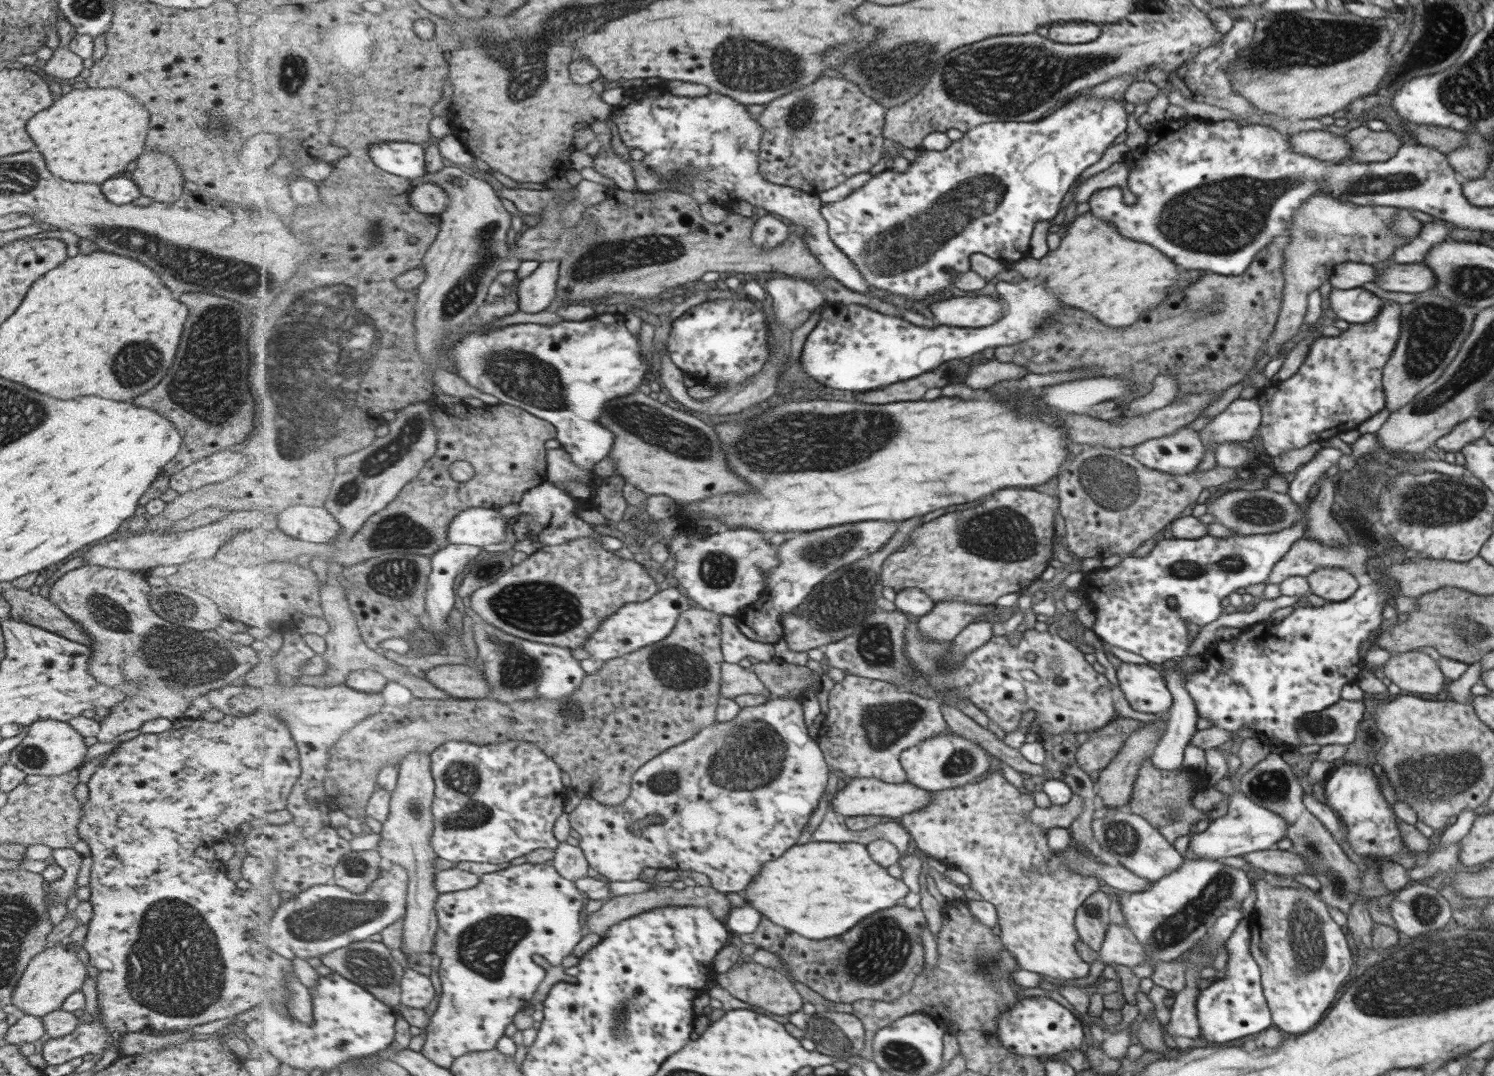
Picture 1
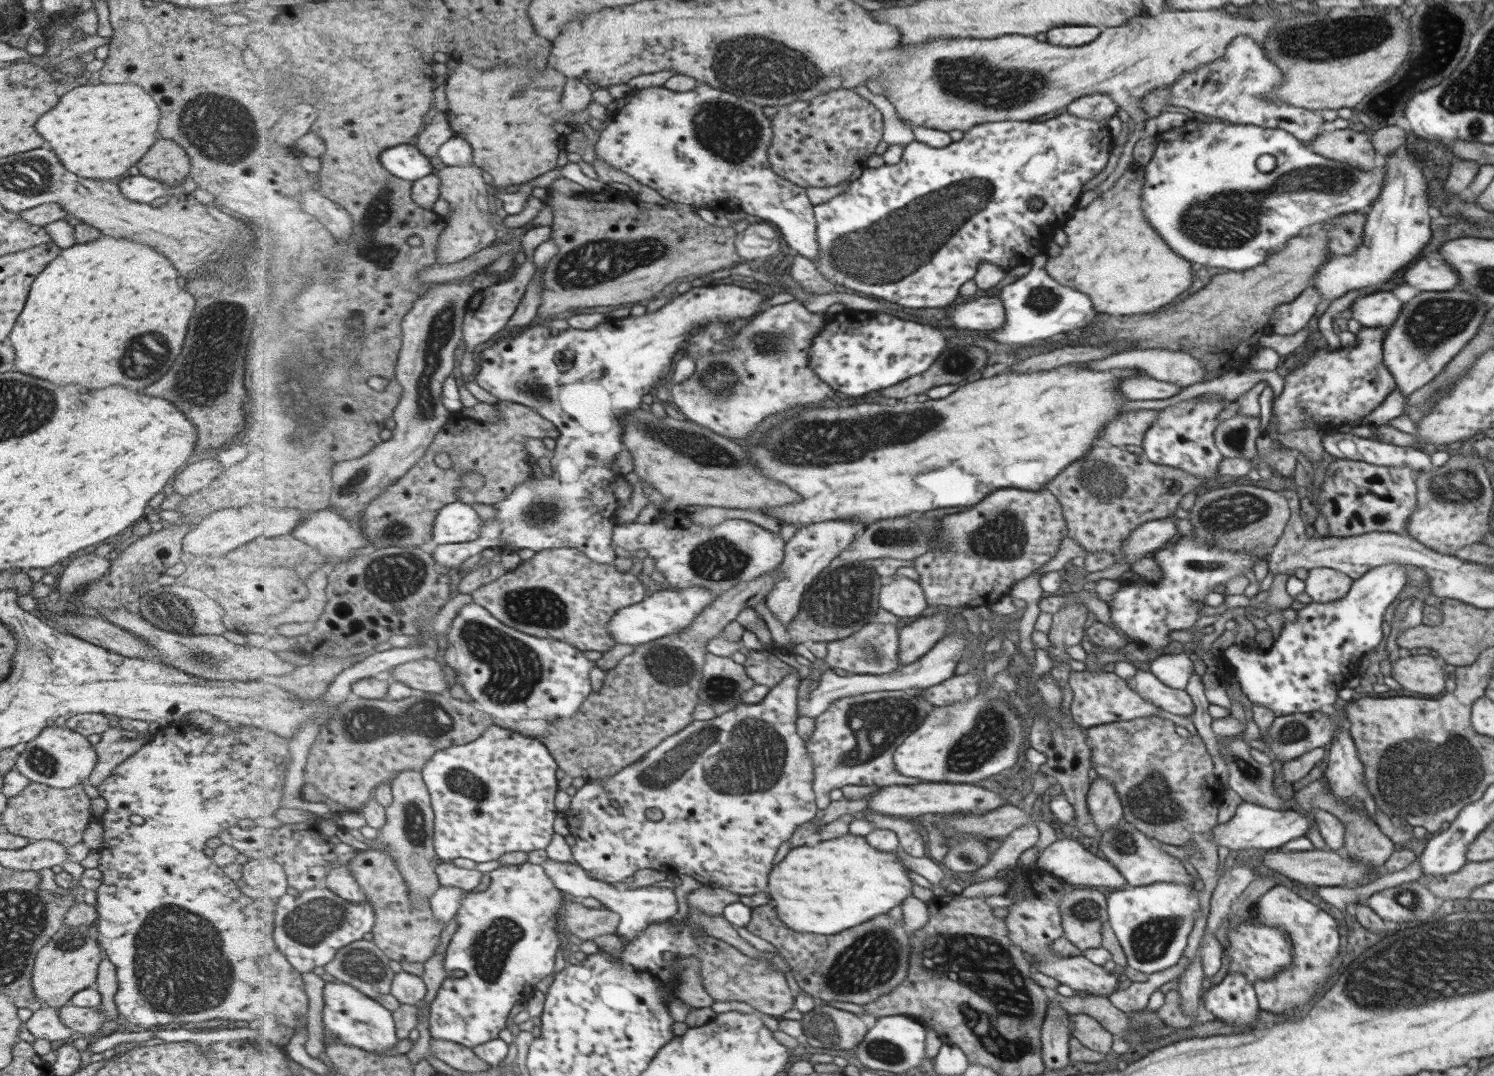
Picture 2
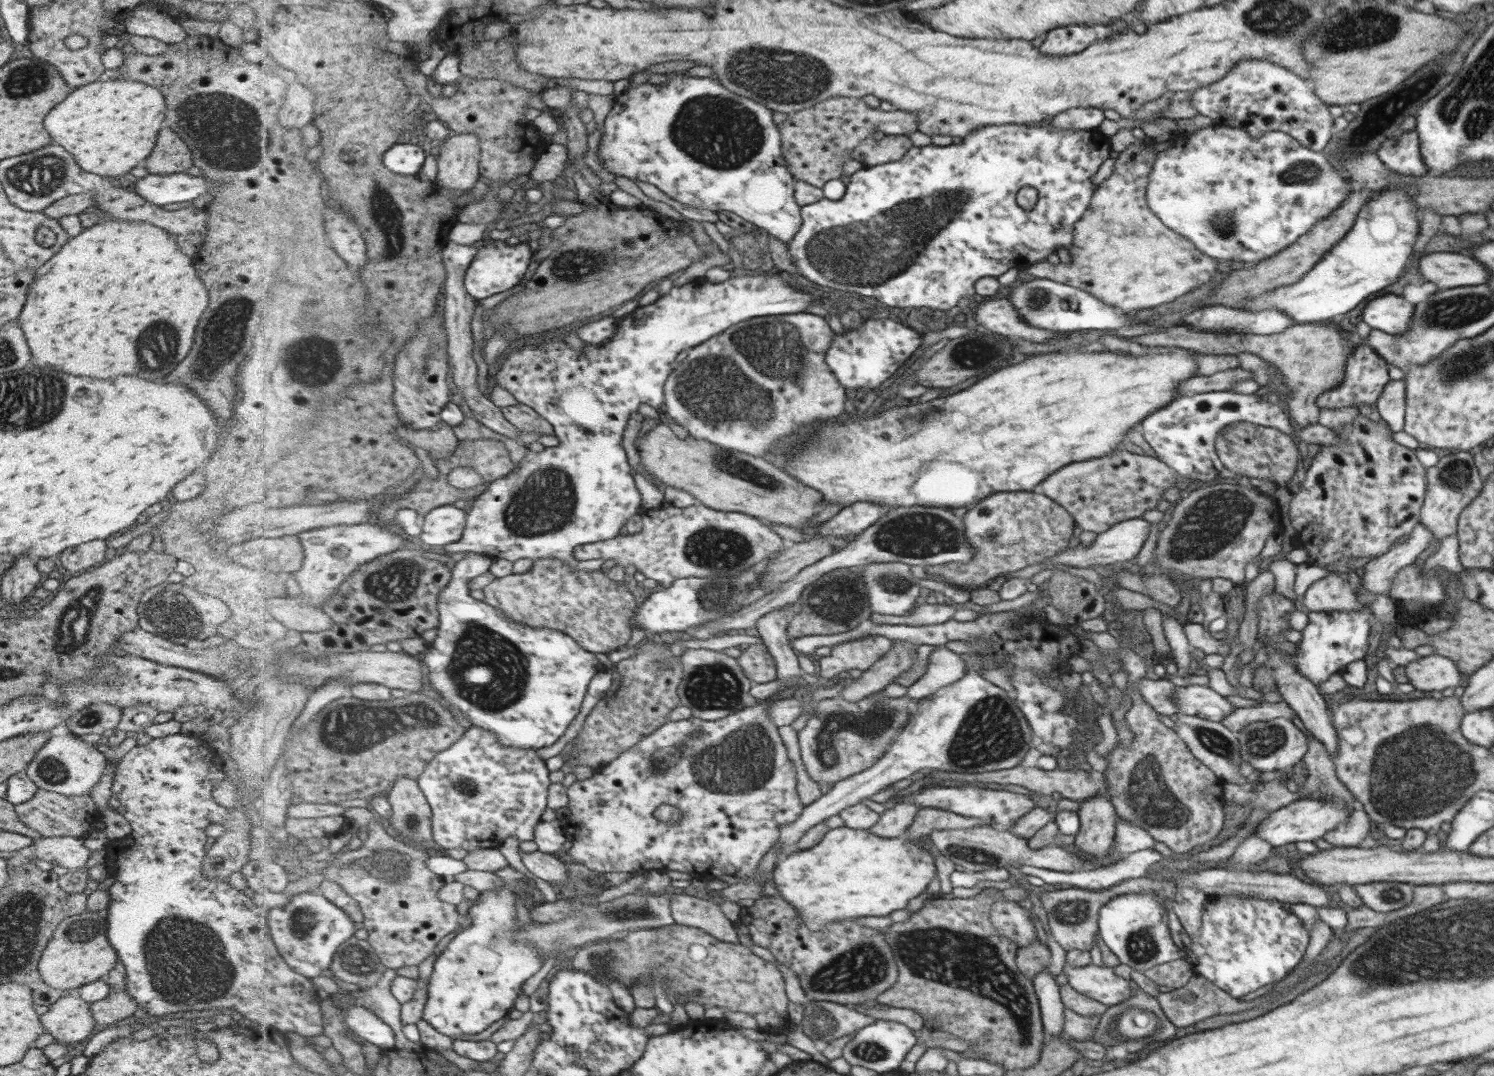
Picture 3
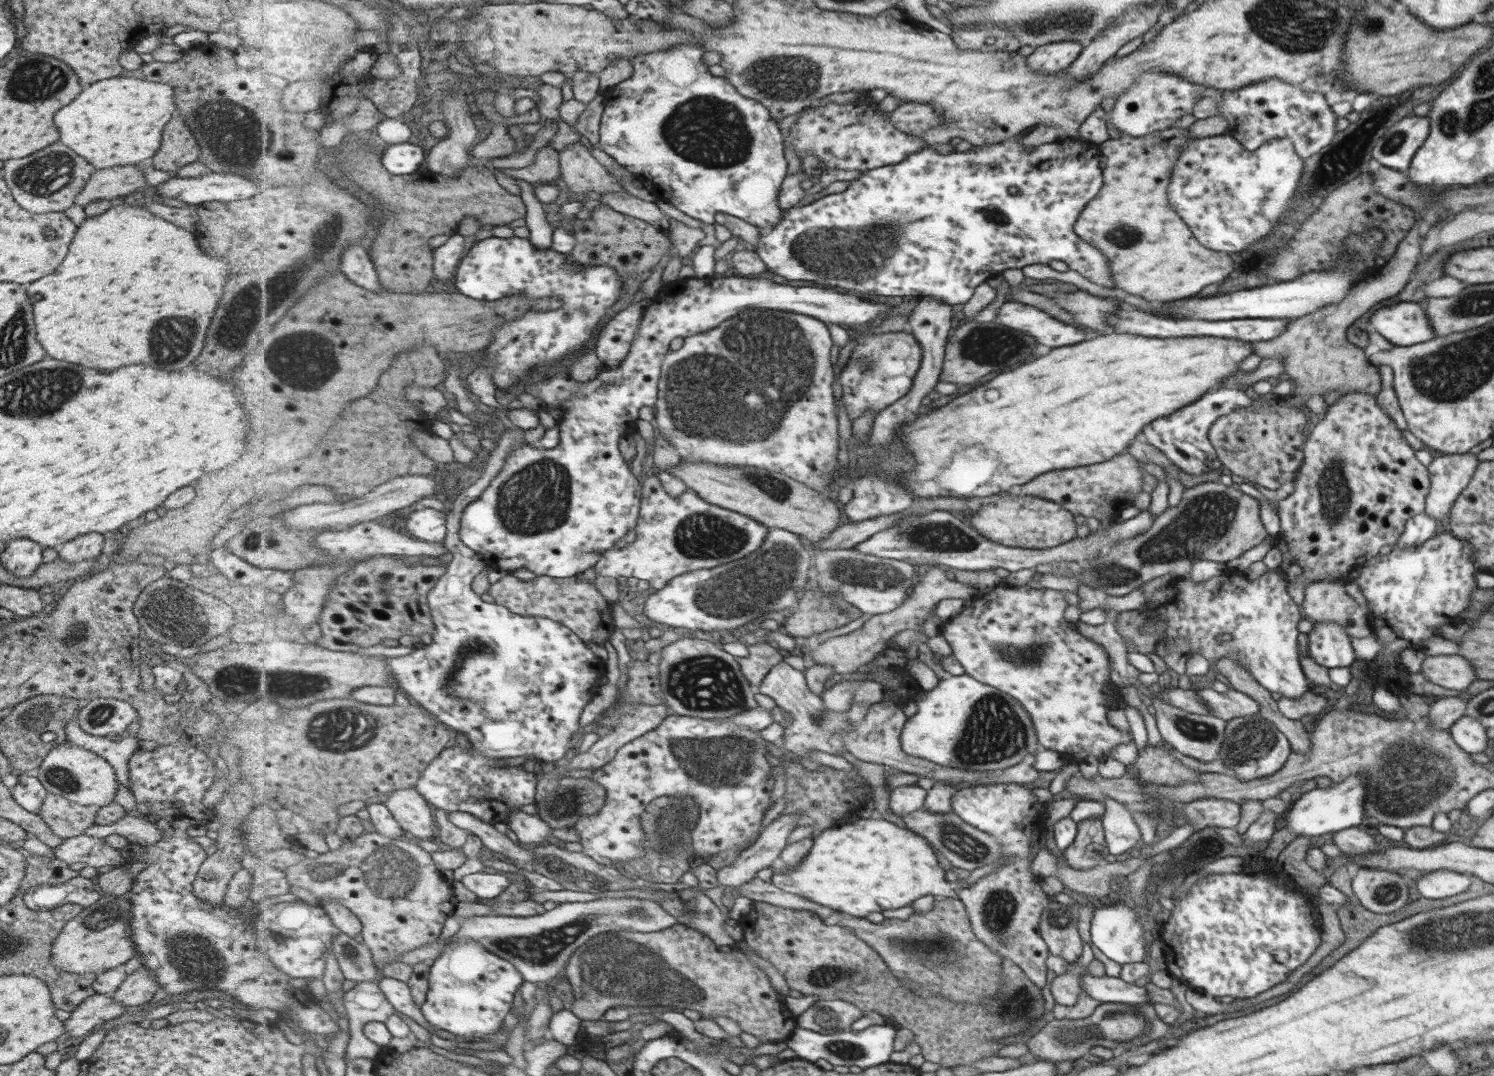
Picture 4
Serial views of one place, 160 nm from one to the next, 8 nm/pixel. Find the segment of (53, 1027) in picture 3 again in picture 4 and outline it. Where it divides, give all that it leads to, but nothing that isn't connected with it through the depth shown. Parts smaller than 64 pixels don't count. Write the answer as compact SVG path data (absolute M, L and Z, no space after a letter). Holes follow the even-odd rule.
M95 992L79 1002L76 1008L70 1012L70 1017L63 1022L64 1027L66 1027L65 1033L74 1038L84 1036L92 1029L100 1028L104 1022L120 1017L130 1010L132 1009L118 1004L110 997L110 994Z

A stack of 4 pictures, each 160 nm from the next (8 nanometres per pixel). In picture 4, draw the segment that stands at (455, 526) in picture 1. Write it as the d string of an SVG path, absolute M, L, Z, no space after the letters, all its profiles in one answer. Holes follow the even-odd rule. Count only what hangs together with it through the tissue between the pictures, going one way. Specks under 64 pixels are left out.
M434 508L417 509L400 527L404 532L428 542L446 542L449 514Z

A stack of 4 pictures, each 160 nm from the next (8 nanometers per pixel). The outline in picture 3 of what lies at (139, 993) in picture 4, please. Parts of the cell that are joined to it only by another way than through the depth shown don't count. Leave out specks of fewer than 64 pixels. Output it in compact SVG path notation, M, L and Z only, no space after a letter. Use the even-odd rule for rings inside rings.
M112 990L112 992L102 1000L89 1004L89 1011L95 1024L106 1026L106 1024L115 1024L118 1020L128 1018L134 1014L137 1004L131 999L131 996L123 990Z

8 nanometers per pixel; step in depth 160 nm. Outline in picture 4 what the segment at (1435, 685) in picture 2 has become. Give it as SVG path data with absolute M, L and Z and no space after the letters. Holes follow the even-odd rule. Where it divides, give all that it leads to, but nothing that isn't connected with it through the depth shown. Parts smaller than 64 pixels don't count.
M1458 654L1426 655L1421 674L1432 684L1457 691L1478 679L1471 661Z

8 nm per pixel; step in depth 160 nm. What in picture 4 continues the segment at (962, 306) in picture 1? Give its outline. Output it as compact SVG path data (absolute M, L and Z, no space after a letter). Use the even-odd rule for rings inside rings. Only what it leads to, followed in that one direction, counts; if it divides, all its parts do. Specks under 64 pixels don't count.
M1007 300L997 312L998 323L1004 328L1022 330L1040 344L1050 348L1084 342L1088 335L1079 325L1070 326L1034 306Z

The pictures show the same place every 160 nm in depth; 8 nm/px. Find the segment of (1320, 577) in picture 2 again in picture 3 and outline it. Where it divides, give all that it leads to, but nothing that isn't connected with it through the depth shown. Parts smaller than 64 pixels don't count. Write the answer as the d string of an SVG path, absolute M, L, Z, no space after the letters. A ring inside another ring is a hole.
M1330 574L1314 582L1301 598L1310 612L1352 612L1360 610L1361 603L1351 582Z

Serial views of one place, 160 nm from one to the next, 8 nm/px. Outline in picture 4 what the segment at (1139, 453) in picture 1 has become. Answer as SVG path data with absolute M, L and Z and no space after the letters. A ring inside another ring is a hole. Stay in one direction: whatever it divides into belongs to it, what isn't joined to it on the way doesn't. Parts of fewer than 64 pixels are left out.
M1216 388L1208 390L1202 398L1195 400L1190 406L1176 411L1172 415L1163 416L1154 422L1144 426L1142 436L1143 441L1152 444L1161 450L1172 462L1181 470L1188 474L1206 474L1211 470L1223 468L1223 464L1218 460L1216 451L1210 441L1208 441L1208 430L1221 416L1230 414L1243 406L1255 404L1256 396L1250 391L1242 391L1234 388Z

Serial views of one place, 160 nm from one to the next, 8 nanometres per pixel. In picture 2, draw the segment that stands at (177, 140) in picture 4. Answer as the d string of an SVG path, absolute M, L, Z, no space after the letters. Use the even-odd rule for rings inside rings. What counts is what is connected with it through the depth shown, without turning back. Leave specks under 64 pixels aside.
M158 138L137 162L139 174L168 186L181 186L190 172L187 152L173 141Z

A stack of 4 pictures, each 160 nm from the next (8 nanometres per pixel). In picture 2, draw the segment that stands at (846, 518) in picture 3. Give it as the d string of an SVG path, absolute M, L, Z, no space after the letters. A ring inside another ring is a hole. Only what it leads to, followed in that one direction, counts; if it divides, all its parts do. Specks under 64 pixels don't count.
M832 520L818 524L811 524L799 528L794 536L787 542L787 559L782 565L782 574L778 580L778 586L772 590L768 605L775 618L780 620L786 628L794 623L801 612L802 602L807 587L816 581L816 578L852 547L857 537L868 529L868 524L861 520ZM795 669L778 687L771 690L770 695L763 702L756 705L745 703L716 719L697 721L682 732L667 738L638 763L631 764L616 776L587 781L572 798L571 808L565 813L570 824L570 832L577 841L573 846L576 863L582 865L594 878L620 886L624 880L632 878L638 870L644 870L644 868L662 870L662 864L666 864L677 875L688 874L695 877L704 886L724 888L736 894L742 894L744 898L754 896L758 892L763 892L765 888L769 888L771 874L775 870L774 860L776 860L780 848L784 846L784 842L790 841L796 835L796 830L799 830L801 826L816 820L816 816L821 810L819 796L814 790L814 782L817 777L814 772L814 759L810 758L809 748L806 746L806 741L800 737L798 724L796 724L800 720L800 686L802 686L802 678ZM656 806L664 806L664 810L668 814L666 820L658 822L648 818L648 808L656 808Z

